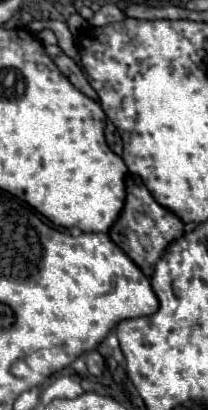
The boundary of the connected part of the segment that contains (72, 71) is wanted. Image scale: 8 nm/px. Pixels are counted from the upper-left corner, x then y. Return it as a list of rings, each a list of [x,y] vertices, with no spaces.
[[[56,45],[56,47],[46,47],[46,53],[48,53],[50,59],[56,63],[56,67],[58,67],[58,69],[60,69],[60,71],[82,91],[82,93],[86,93],[88,97],[96,99],[96,91],[90,87],[88,79],[84,77],[82,69],[76,65],[74,59],[70,59],[58,45]]]

